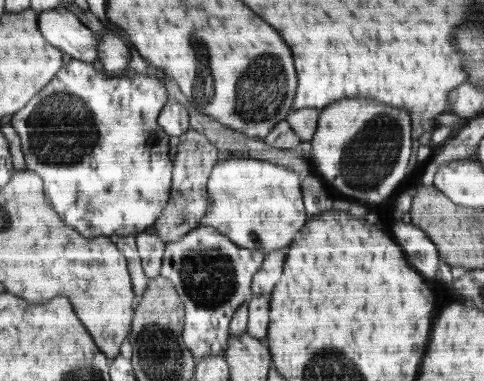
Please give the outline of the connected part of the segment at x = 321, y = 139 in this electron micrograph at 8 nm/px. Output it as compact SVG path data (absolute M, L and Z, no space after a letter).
M368 99L340 100L321 110L320 124L311 140L312 156L310 163L319 172L325 183L330 183L344 195L366 199L364 203L377 205L390 197L394 189L402 183L406 175L406 165L410 159L410 113L404 107L382 105Z

